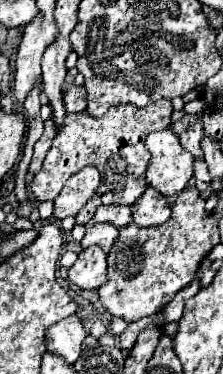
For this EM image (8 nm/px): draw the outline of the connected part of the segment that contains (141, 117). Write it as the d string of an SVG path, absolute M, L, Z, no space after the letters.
M157 101L155 105L147 105L147 109L117 105L99 119L89 117L87 113L69 113L65 117L63 129L57 133L53 147L43 161L43 169L35 175L31 183L33 197L37 201L53 201L71 175L87 165L93 165L101 173L101 185L95 195L85 203L85 207L77 213L75 221L79 225L85 225L99 205L133 205L147 189L145 171L151 153L145 147L145 139L153 131L167 129L171 125L171 113L171 101Z

